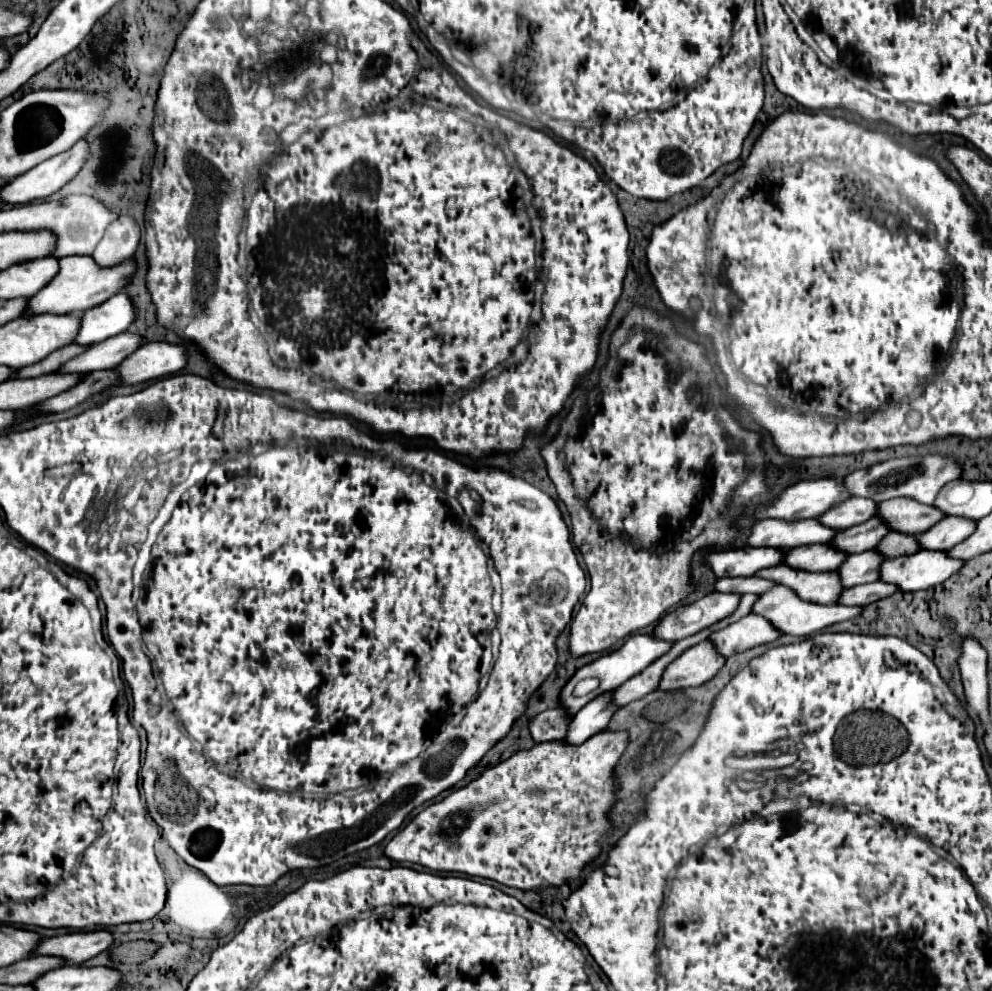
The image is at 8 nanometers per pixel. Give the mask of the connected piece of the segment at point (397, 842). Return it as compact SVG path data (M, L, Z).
M600 731L578 747L562 741L550 741L538 743L530 751L520 751L508 761L486 769L482 777L476 779L480 783L472 781L418 813L400 833L392 837L384 853L398 863L410 861L440 873L456 871L470 877L484 877L522 891L540 889L544 885L560 887L562 883L576 879L584 865L600 853L600 845L594 847L594 843L600 843L598 839L606 837L608 831L608 801L612 803L616 793L614 765L622 757L626 745L628 733Z

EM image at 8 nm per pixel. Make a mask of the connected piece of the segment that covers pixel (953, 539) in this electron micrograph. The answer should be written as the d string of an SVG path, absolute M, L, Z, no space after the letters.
M944 517L930 531L924 531L918 535L918 543L922 543L922 549L932 551L948 551L956 543L964 541L974 531L974 521L970 519L958 519L958 517Z

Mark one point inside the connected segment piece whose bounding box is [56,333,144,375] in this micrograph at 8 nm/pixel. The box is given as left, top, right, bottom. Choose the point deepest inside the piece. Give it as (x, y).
(109, 353)

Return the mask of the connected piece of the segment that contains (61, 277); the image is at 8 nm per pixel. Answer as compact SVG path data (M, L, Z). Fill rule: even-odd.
M72 255L72 257L62 257L60 259L60 269L54 279L38 291L38 295L30 297L26 303L26 317L32 315L42 315L42 313L54 313L54 315L76 315L80 311L86 311L90 307L96 307L98 303L104 303L108 297L118 293L122 287L126 287L132 279L134 273L134 261L128 259L118 267L112 269L100 269L92 257L84 255Z

